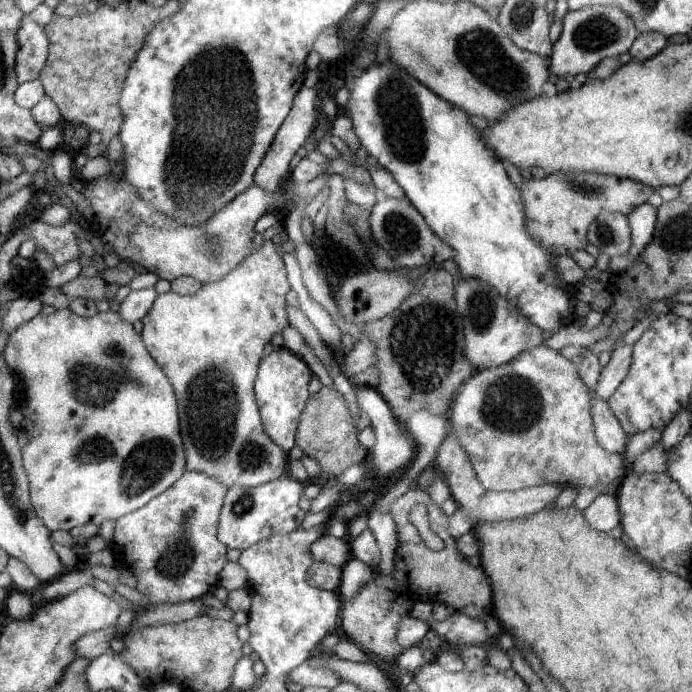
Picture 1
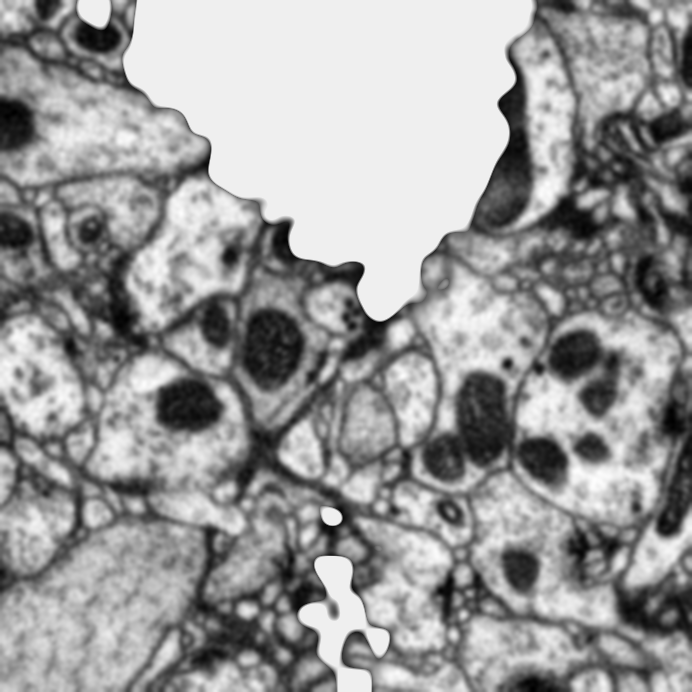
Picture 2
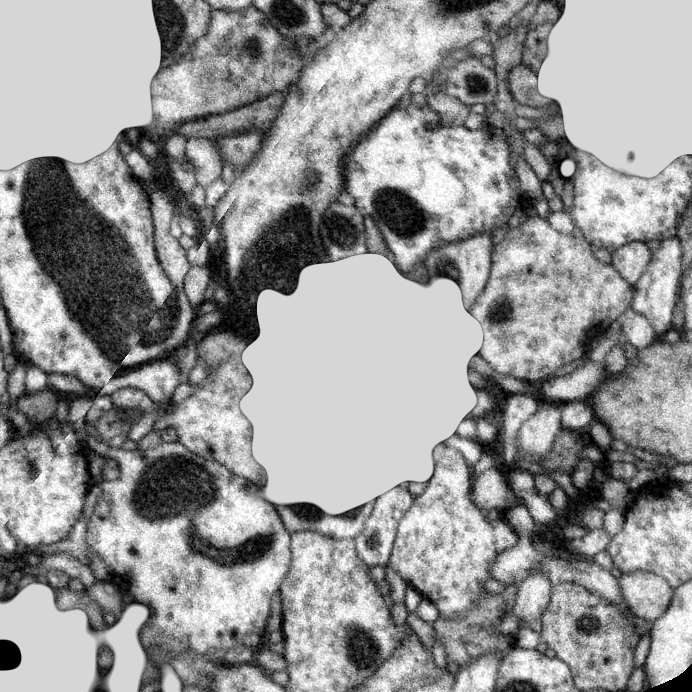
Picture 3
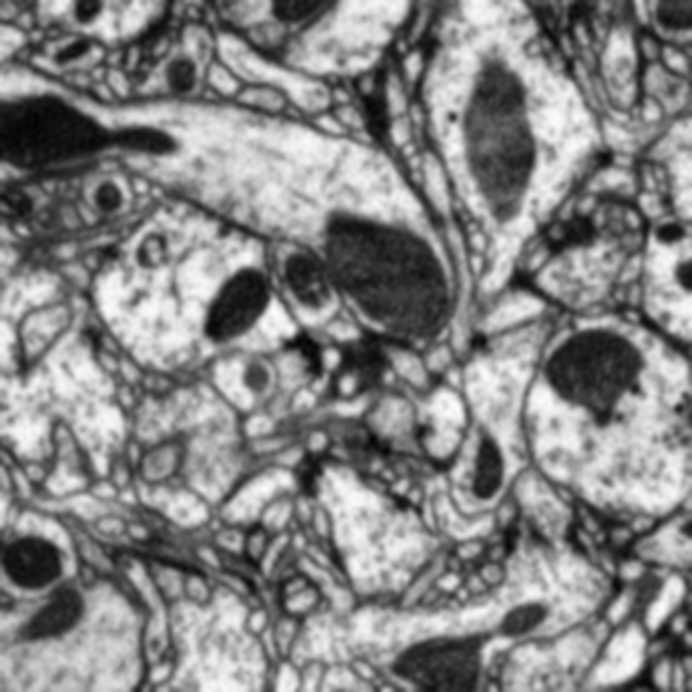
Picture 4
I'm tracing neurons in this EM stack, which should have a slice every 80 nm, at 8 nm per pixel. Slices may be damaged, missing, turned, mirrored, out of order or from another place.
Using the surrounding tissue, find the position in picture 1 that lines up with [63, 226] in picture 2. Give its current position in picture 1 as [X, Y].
[628, 226]

